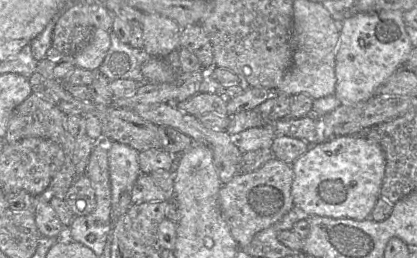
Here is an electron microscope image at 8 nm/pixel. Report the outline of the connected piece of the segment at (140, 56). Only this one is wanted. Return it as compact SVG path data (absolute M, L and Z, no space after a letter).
M112 29L109 30L109 34L111 44L98 72L109 81L132 79L139 84L144 83L141 67L152 56L144 48L134 48L120 41Z

